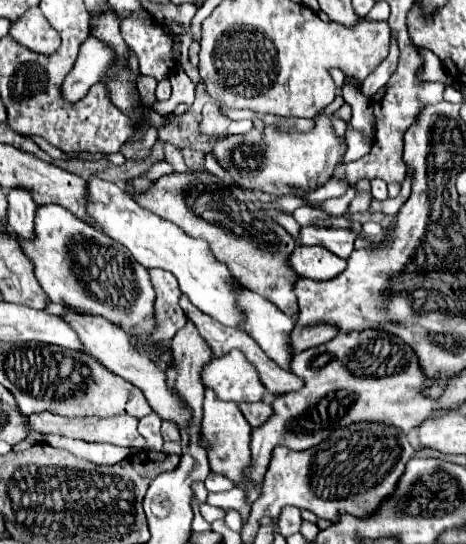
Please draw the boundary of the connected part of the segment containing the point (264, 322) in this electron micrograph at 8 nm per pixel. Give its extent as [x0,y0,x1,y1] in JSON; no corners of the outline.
[238,290,294,370]

